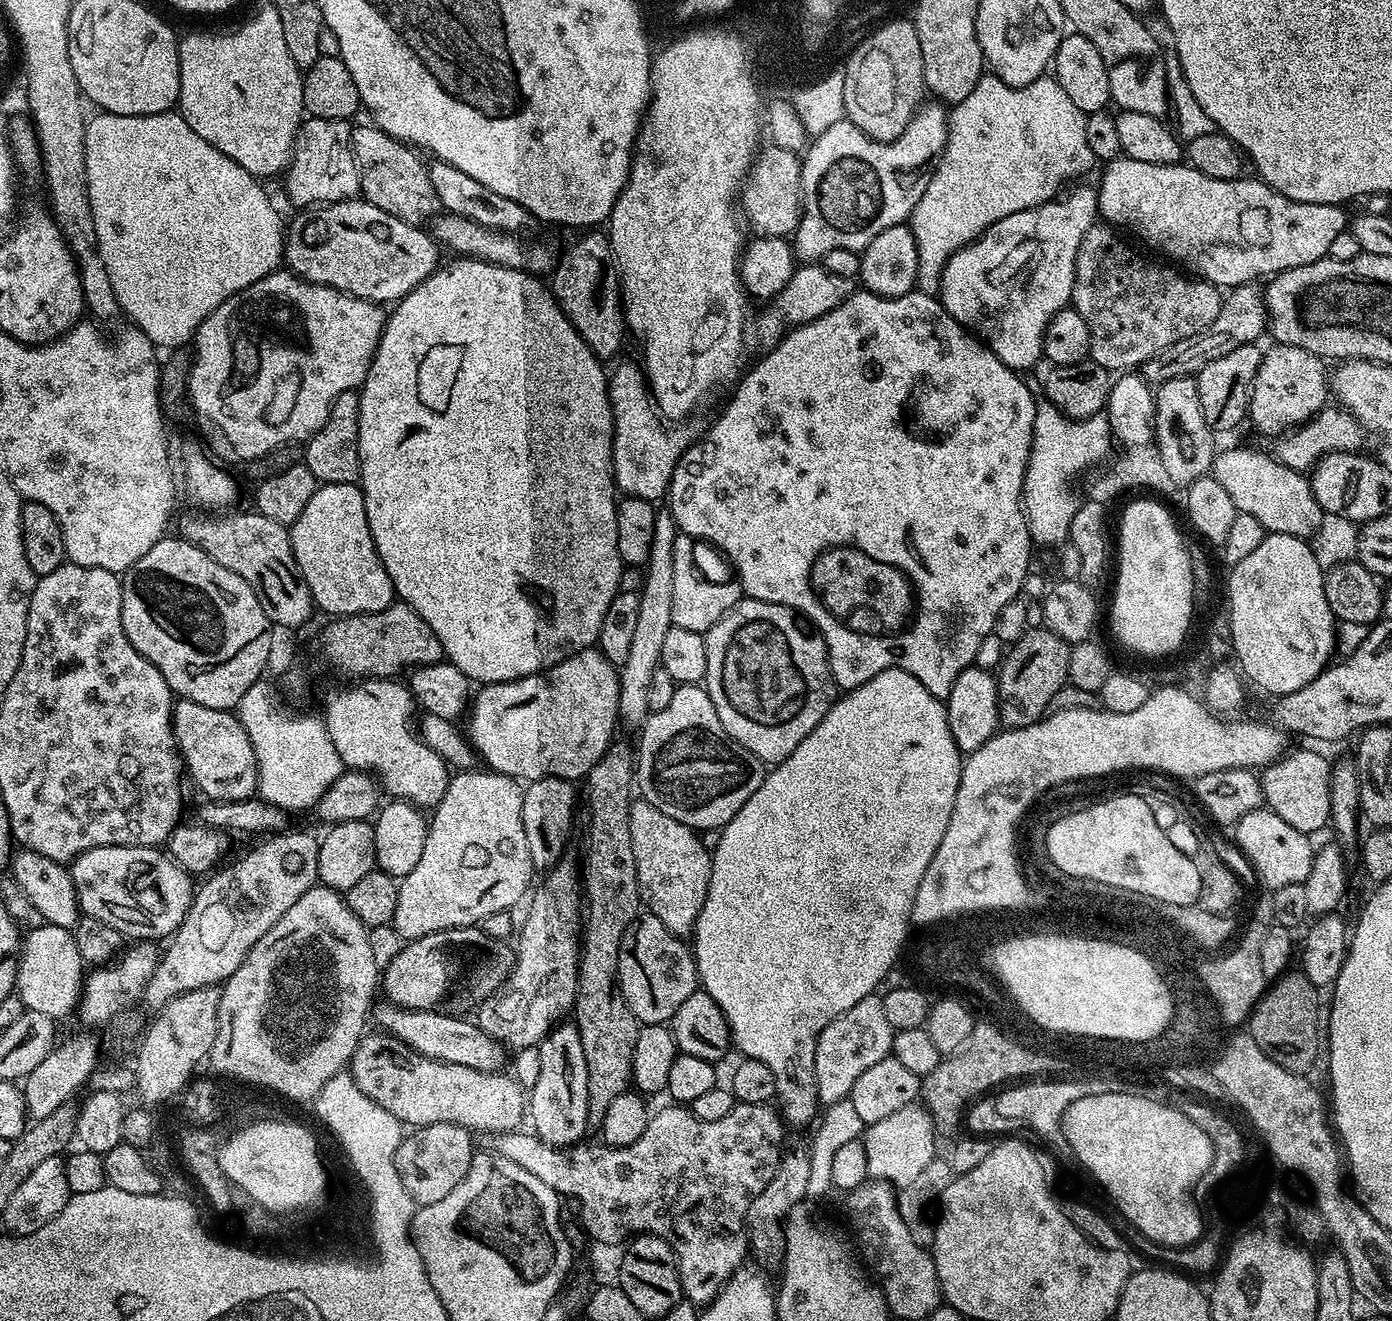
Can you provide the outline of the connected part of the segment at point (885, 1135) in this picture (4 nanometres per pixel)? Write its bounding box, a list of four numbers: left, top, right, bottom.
[862,1103,938,1186]

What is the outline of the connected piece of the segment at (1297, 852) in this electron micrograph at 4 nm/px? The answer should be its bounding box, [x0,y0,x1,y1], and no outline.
[1234,806,1314,890]

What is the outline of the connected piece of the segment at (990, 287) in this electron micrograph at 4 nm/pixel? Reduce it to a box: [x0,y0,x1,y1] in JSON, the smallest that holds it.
[938,188,1098,374]

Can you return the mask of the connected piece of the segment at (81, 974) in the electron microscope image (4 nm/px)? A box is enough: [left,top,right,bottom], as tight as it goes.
[15,924,86,1018]

